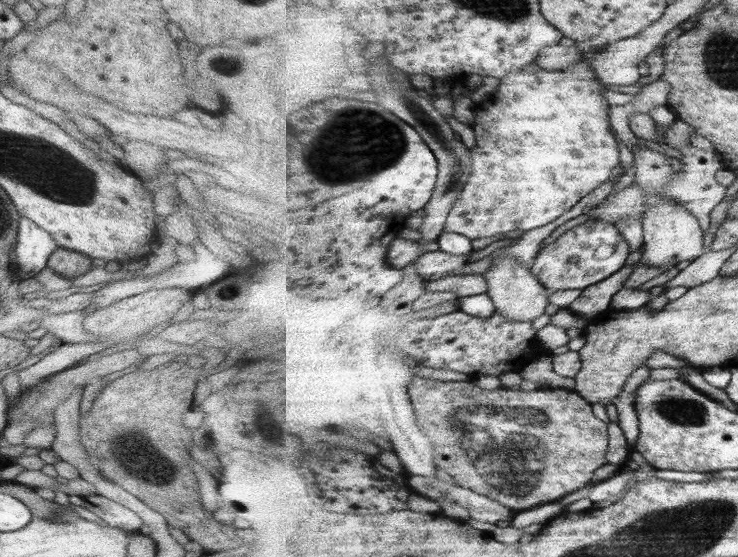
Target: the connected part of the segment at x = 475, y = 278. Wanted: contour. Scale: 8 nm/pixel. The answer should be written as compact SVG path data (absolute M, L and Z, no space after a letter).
M484 274L452 275L427 283L427 292L455 292L460 298L488 296L489 282Z

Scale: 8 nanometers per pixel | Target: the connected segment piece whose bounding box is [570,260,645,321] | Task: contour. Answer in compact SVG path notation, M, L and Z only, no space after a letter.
M640 260L636 264L624 267L608 280L584 289L582 296L570 306L571 312L576 315L586 316L588 321L607 312L612 306L613 299L616 299L616 295L624 290L626 283L635 274L636 269L644 264L645 262Z

